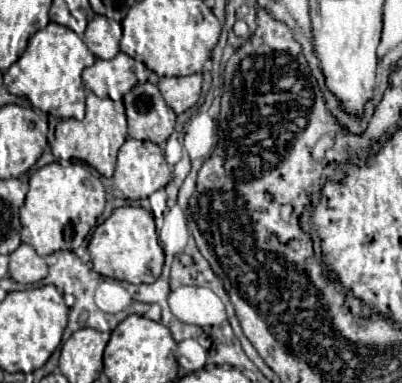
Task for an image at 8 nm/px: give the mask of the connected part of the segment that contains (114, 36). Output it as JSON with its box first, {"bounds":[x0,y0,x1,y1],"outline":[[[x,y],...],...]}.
{"bounds":[83,16,122,60],"outline":[[[95,16],[83,34],[83,42],[97,58],[111,60],[113,56],[117,56],[117,52],[120,52],[121,37],[122,26],[120,22],[105,16]]]}

